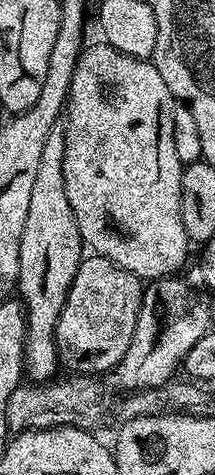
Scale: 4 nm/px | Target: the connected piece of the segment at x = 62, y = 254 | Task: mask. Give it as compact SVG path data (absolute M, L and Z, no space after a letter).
M56 123L49 131L49 139L45 139L45 147L41 150L41 164L37 166L37 180L33 183L33 195L29 199L29 215L25 218L25 231L21 235L17 293L27 318L27 338L23 344L23 359L26 376L35 383L49 382L58 374L55 372L60 372L61 362L55 346L55 324L61 315L61 307L65 307L67 292L77 275L77 267L85 256L85 246L77 231L77 219L73 219L73 207L69 207L69 195L65 195L64 163L63 125Z

